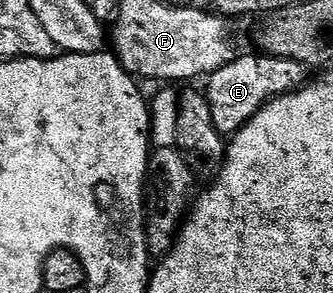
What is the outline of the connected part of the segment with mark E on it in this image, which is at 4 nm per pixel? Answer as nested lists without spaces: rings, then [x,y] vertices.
[[[253,52],[233,57],[222,68],[207,75],[206,97],[210,104],[210,116],[214,116],[214,128],[225,136],[236,134],[266,103],[283,94],[295,92],[305,85],[306,67],[290,59],[272,58],[268,54]]]

